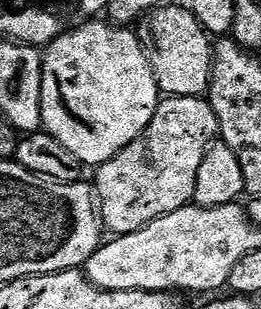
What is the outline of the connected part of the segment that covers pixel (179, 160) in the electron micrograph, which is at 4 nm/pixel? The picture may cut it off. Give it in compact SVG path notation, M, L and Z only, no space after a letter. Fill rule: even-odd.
M165 96L158 103L147 130L143 130L143 134L139 134L139 138L135 138L135 142L128 144L123 151L115 154L115 158L96 169L95 200L99 205L104 231L113 236L131 234L155 222L155 218L163 218L175 210L190 207L195 194L195 178L199 178L199 166L203 166L203 158L218 136L217 115L208 99L199 96Z

